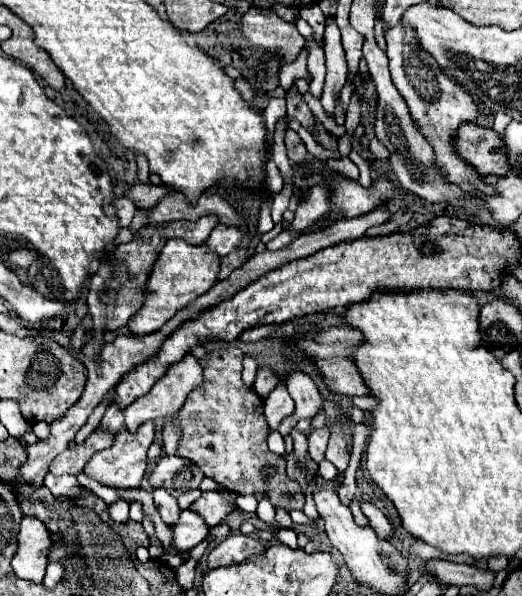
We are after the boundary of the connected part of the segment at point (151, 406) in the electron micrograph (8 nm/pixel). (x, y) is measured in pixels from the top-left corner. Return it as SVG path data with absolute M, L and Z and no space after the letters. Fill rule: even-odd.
M193 354L185 356L185 360L181 360L181 364L173 364L173 366L169 368L169 372L167 372L143 398L137 398L137 400L125 410L125 428L127 428L129 432L135 432L135 430L137 430L143 422L147 422L147 420L173 418L173 416L181 410L181 406L183 406L183 402L187 400L187 396L189 396L195 388L199 388L201 382L203 382L203 368L201 368L199 360L197 360Z

